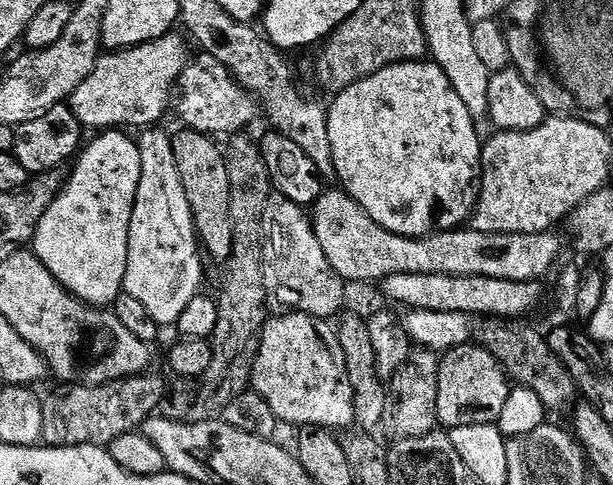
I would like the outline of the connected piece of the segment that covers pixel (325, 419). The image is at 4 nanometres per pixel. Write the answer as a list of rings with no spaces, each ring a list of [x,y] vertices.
[[[287,311],[284,317],[272,316],[263,326],[263,333],[259,336],[259,350],[255,356],[255,364],[251,366],[249,374],[250,388],[269,407],[273,407],[273,415],[284,426],[315,425],[319,429],[343,431],[354,422],[353,391],[349,387],[349,375],[345,367],[345,355],[339,346],[339,339],[334,328],[331,329],[326,320],[311,317],[308,313]]]

